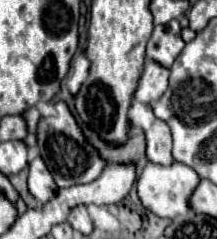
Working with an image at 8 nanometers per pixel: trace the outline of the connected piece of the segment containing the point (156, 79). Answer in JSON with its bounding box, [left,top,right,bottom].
[134,58,170,104]

